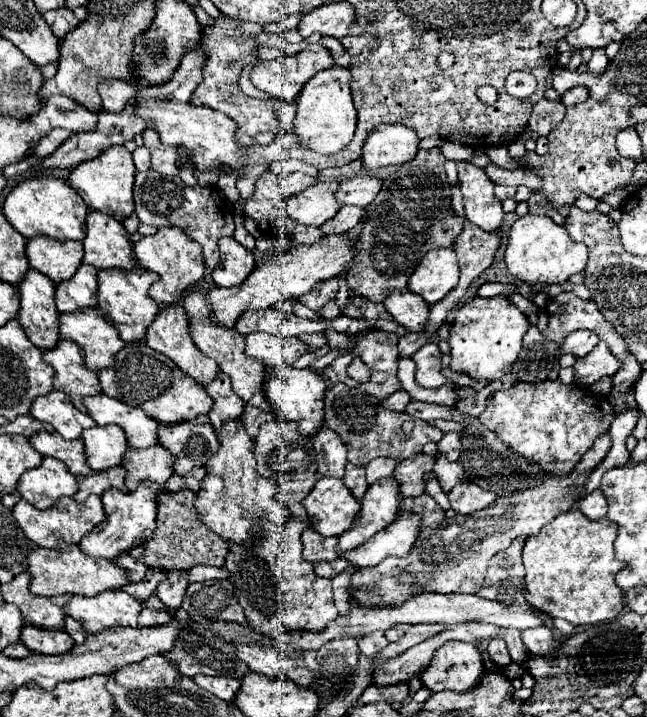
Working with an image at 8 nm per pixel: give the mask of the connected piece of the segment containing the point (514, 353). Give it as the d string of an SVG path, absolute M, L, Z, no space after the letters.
M504 295L482 299L476 297L460 307L452 317L450 331L450 369L466 373L478 381L496 381L512 371L512 365L522 349L522 337L528 331L528 319Z

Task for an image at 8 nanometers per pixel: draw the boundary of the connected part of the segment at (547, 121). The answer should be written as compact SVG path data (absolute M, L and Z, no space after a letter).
M540 99L534 109L528 127L536 131L538 135L548 135L556 125L562 123L566 115L566 107L562 101L550 101L550 99Z

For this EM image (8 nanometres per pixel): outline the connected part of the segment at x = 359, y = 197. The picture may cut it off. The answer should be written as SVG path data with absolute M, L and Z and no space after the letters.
M352 177L344 179L336 191L336 201L342 205L366 207L380 191L382 181L378 177Z

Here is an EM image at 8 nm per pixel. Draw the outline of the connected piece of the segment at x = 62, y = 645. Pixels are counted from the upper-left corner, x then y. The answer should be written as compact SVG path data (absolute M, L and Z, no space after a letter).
M24 625L20 641L32 651L40 655L60 655L68 653L74 647L74 639L66 631L50 631L34 625Z

